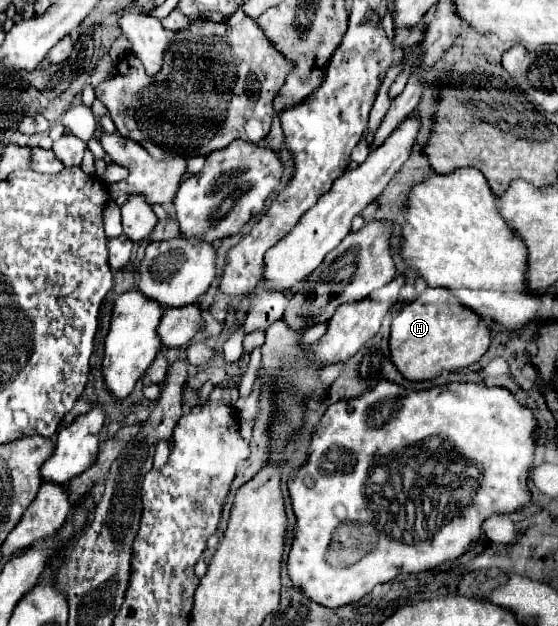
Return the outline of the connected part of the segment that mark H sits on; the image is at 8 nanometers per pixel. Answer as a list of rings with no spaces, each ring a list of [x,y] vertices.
[[[428,288],[416,300],[406,304],[392,320],[390,360],[410,382],[426,382],[440,372],[466,368],[482,358],[490,346],[490,326],[464,308],[448,290]]]

